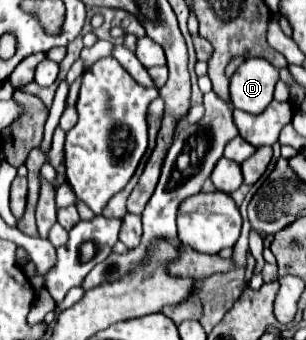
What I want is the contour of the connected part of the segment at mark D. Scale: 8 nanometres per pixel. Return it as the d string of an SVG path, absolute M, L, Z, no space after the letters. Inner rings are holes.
M247 59L231 77L231 103L245 113L263 113L273 101L279 71L263 59Z

